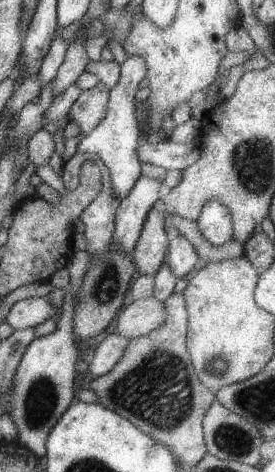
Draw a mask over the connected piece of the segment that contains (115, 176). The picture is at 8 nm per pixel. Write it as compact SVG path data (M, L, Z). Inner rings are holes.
M138 55L127 57L126 61L120 64L120 78L118 83L110 89L106 111L102 121L94 127L90 133L86 133L76 145L78 153L96 153L98 159L108 169L110 177L110 189L112 197L121 200L130 191L134 181L140 176L140 162L136 158L136 149L141 140L140 127L135 119L135 105L133 104L134 94L142 86L146 76L146 65L144 59Z

